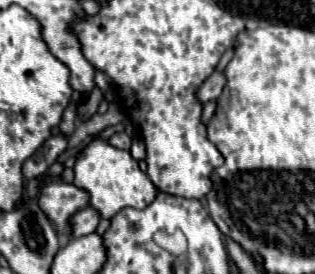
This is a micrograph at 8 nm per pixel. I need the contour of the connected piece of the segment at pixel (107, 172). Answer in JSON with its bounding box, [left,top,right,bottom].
[73,140,157,218]

